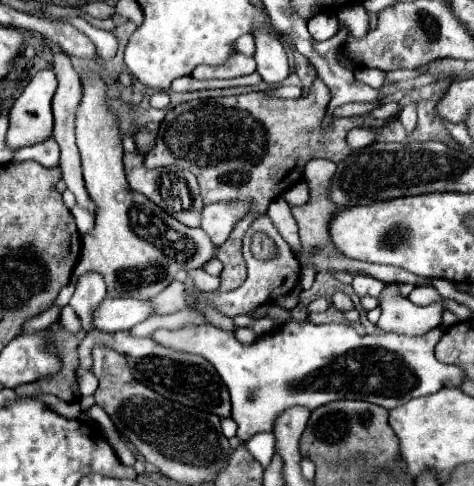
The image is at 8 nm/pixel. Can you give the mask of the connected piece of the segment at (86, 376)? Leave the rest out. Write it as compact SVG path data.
M78 368L78 386L80 386L80 394L82 396L90 396L96 392L98 388L98 380L96 376L90 372L90 370L84 370L84 368Z

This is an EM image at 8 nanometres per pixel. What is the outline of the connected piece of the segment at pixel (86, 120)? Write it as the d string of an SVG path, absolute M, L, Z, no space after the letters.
M88 72L82 78L82 86L84 94L76 110L76 144L82 154L84 182L98 210L94 230L82 237L74 278L78 280L82 272L100 272L106 280L108 296L150 300L174 280L178 270L202 268L214 258L216 246L210 244L200 228L184 226L144 194L128 188L122 166L122 134L116 116L106 106L108 86L96 72Z

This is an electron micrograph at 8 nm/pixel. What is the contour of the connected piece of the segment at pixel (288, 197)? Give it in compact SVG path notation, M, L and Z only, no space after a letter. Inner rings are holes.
M296 182L282 194L282 198L290 206L302 206L310 198L310 190L306 182Z

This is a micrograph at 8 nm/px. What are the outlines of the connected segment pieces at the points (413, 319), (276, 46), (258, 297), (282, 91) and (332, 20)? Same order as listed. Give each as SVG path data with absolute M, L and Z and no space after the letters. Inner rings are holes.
M388 284L378 298L378 306L382 310L378 328L382 332L396 332L402 336L422 336L428 330L440 326L442 306L416 306L406 296L400 294L396 284Z
M256 32L256 64L258 64L258 74L266 84L278 84L282 82L288 74L288 58L282 48L282 42L276 36L268 36L264 32Z
M268 214L256 216L254 222L250 224L250 228L248 228L248 232L246 232L246 236L244 236L244 260L246 260L246 264L248 264L246 284L242 284L240 288L232 290L232 292L226 292L226 294L216 294L216 296L210 294L210 298L208 298L208 302L212 302L220 312L224 312L224 314L230 316L230 318L234 318L234 316L238 316L238 314L248 314L248 312L252 312L252 310L256 310L256 308L260 308L260 306L264 306L264 304L276 302L280 296L290 294L292 288L294 288L294 286L298 284L298 280L300 280L300 262L296 260L296 256L292 254L288 242L280 236L278 228L272 224L272 220L270 220ZM256 232L264 232L264 234L268 234L268 236L276 242L276 246L278 246L278 256L276 256L276 258L272 258L272 260L256 260L256 258L252 256L252 252L250 252L250 240L252 240L252 236L254 236Z
M285 86L268 90L268 94L274 94L278 98L299 98L302 96L302 89L296 86Z
M322 12L308 20L308 30L314 40L328 40L338 32L338 18L334 12Z

